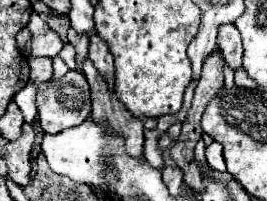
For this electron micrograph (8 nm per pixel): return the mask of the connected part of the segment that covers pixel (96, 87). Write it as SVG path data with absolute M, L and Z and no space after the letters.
M90 58L84 60L82 72L84 72L84 76L90 84L90 96L92 96L92 114L90 114L90 118L110 124L110 130L124 136L126 152L134 158L142 158L142 148L144 148L142 120L132 116L124 108L124 104L108 88L104 76L94 68Z

